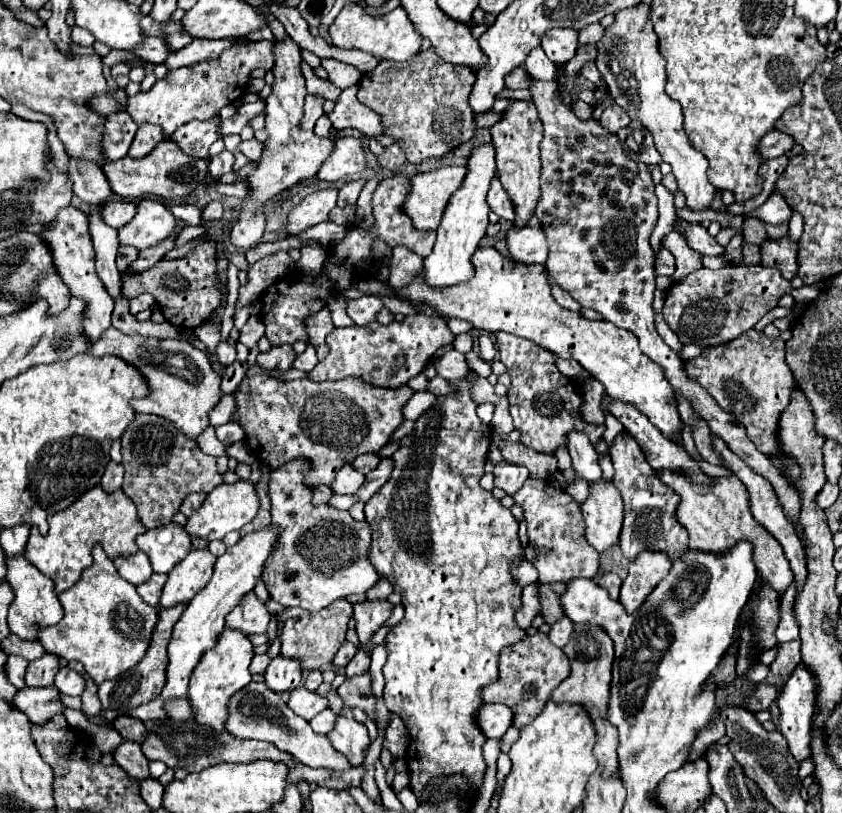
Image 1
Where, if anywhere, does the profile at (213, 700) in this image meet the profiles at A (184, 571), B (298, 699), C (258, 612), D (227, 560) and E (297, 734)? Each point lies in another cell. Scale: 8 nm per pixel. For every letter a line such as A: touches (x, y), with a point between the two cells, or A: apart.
A: apart
B: apart
C: touches (237, 629)
D: touches (200, 659)
E: touches (230, 701)

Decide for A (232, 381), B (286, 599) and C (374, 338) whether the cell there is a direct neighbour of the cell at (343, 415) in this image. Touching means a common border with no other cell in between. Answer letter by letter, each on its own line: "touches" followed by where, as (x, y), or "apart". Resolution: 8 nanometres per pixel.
A: touches (239, 384)
B: touches (309, 470)
C: touches (356, 379)

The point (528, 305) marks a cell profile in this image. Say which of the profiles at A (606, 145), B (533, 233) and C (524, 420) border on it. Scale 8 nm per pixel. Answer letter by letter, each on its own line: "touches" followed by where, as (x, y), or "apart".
A: touches (642, 351)
B: touches (526, 263)
C: touches (529, 339)

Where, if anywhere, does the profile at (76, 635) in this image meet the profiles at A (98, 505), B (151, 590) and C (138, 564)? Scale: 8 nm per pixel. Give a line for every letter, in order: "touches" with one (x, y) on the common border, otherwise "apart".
A: touches (90, 565)
B: touches (143, 600)
C: touches (120, 574)

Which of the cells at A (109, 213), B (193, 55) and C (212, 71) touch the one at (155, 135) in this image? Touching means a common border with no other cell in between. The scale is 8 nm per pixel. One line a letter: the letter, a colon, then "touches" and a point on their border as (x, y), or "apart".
A: apart
B: apart
C: touches (154, 124)

